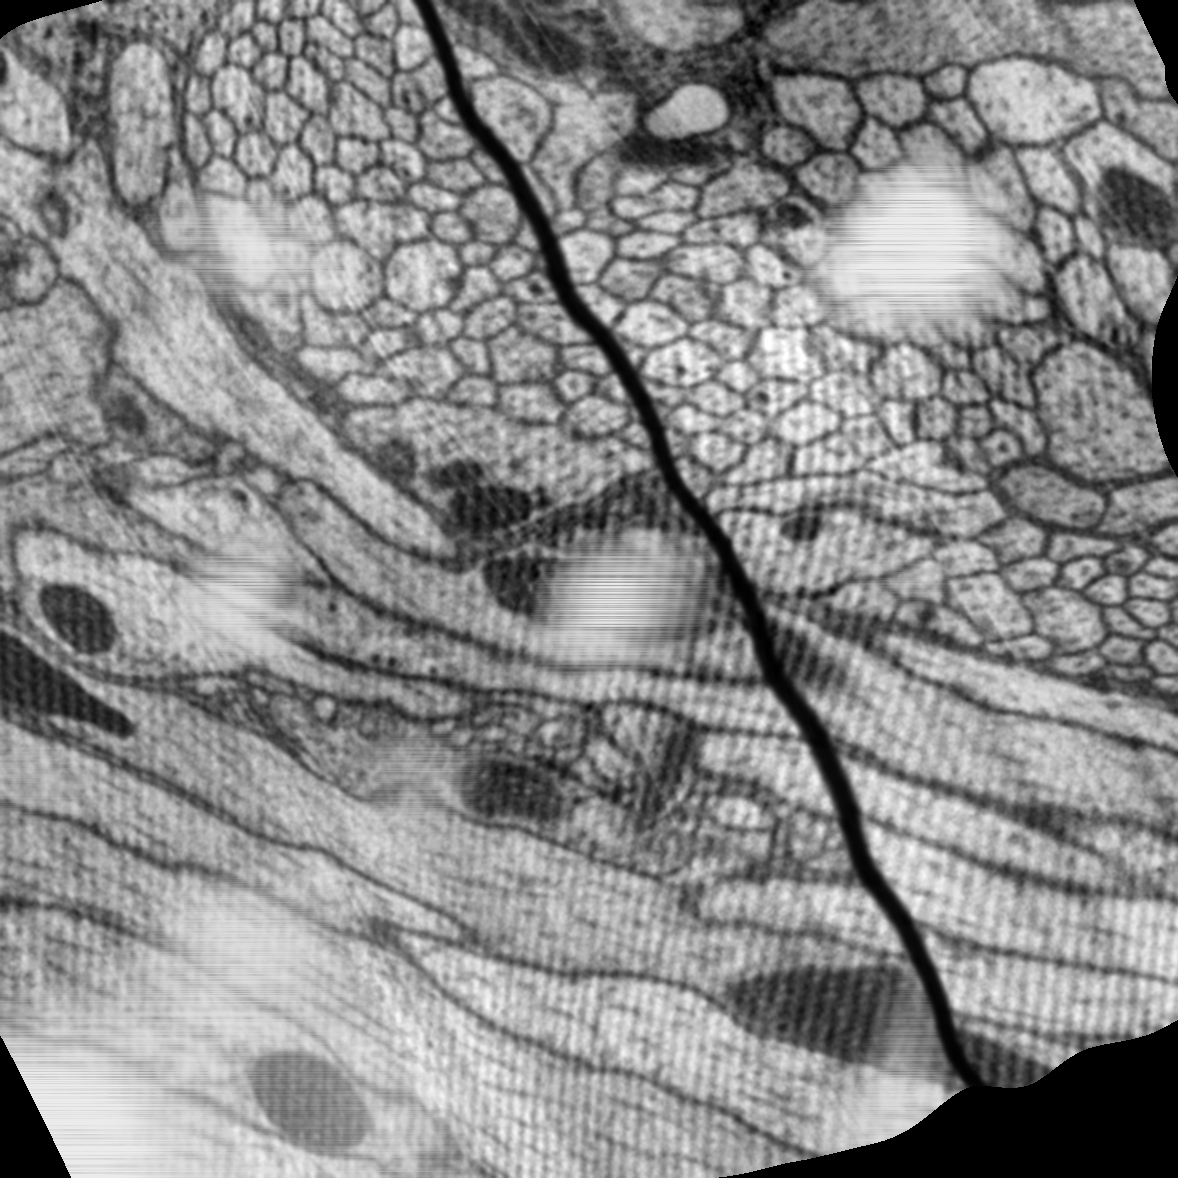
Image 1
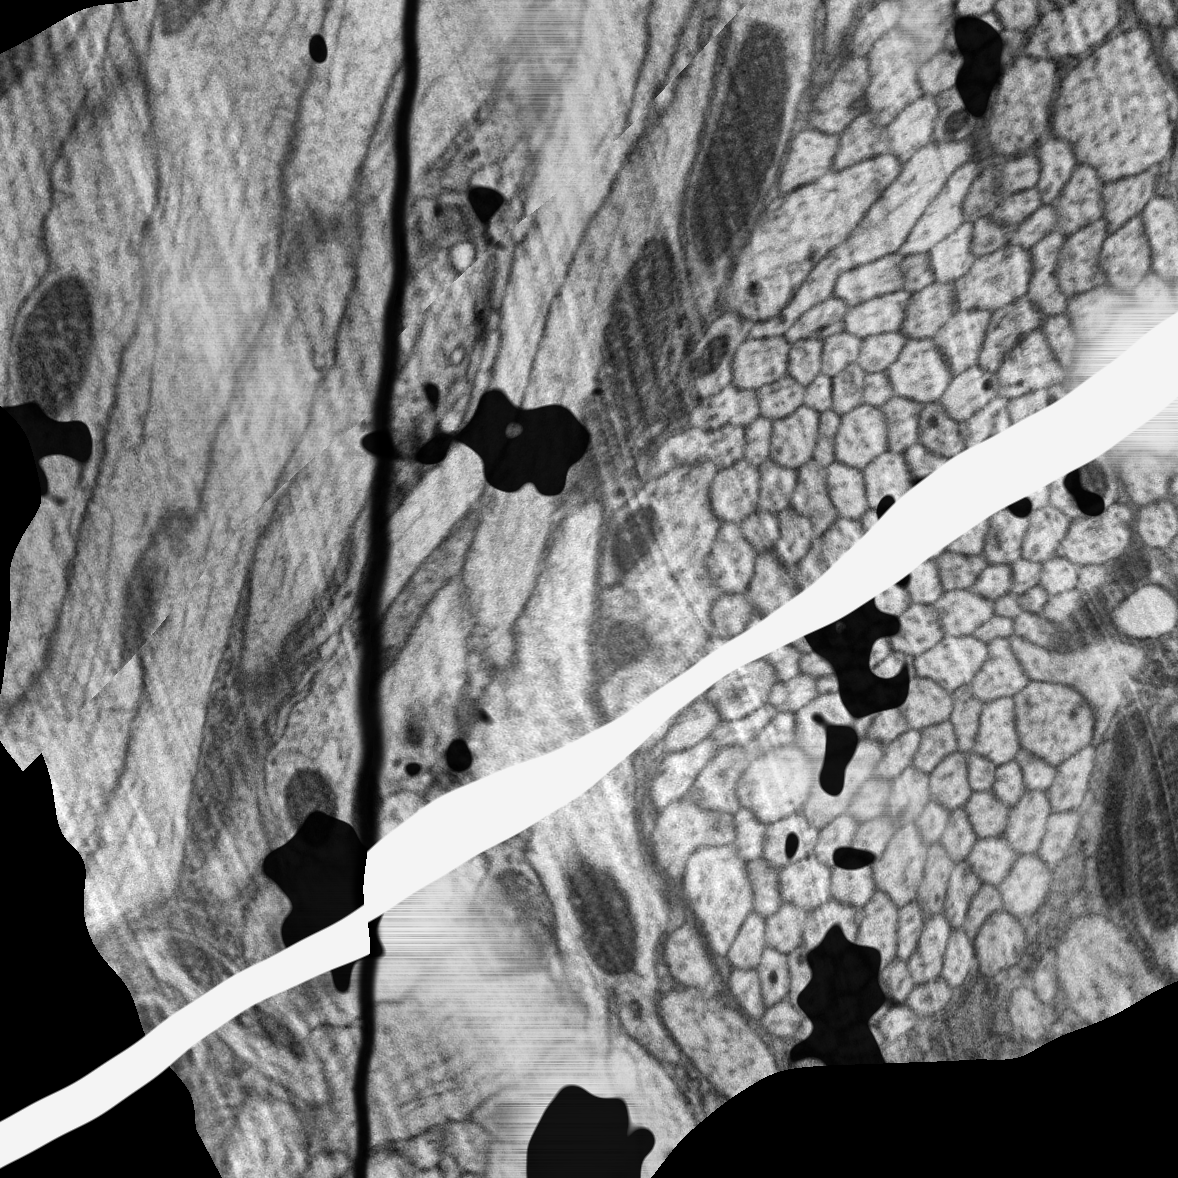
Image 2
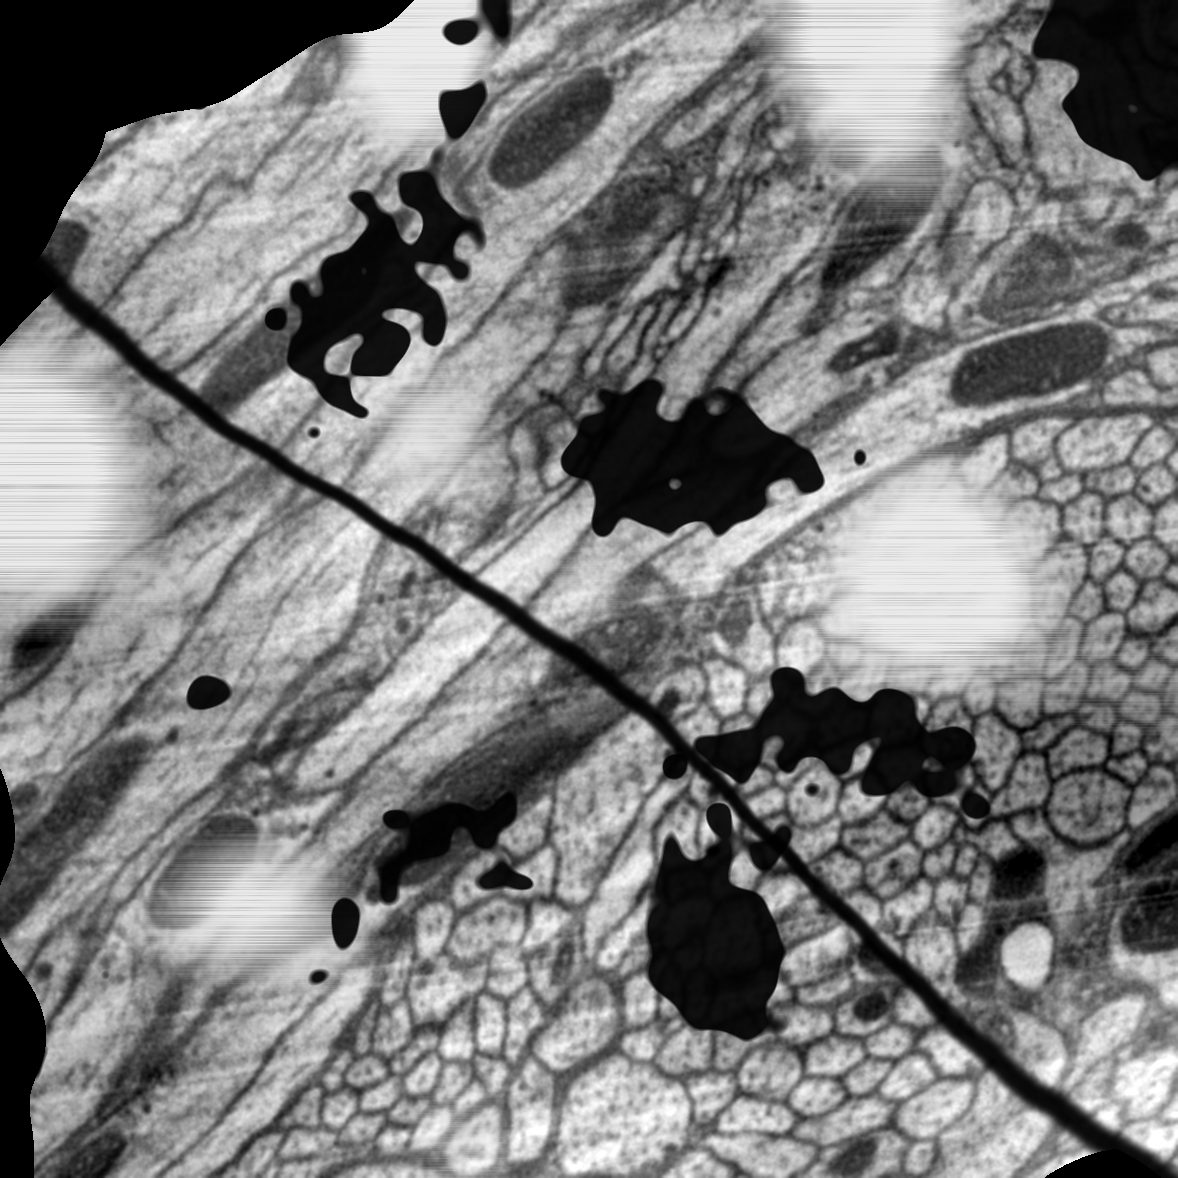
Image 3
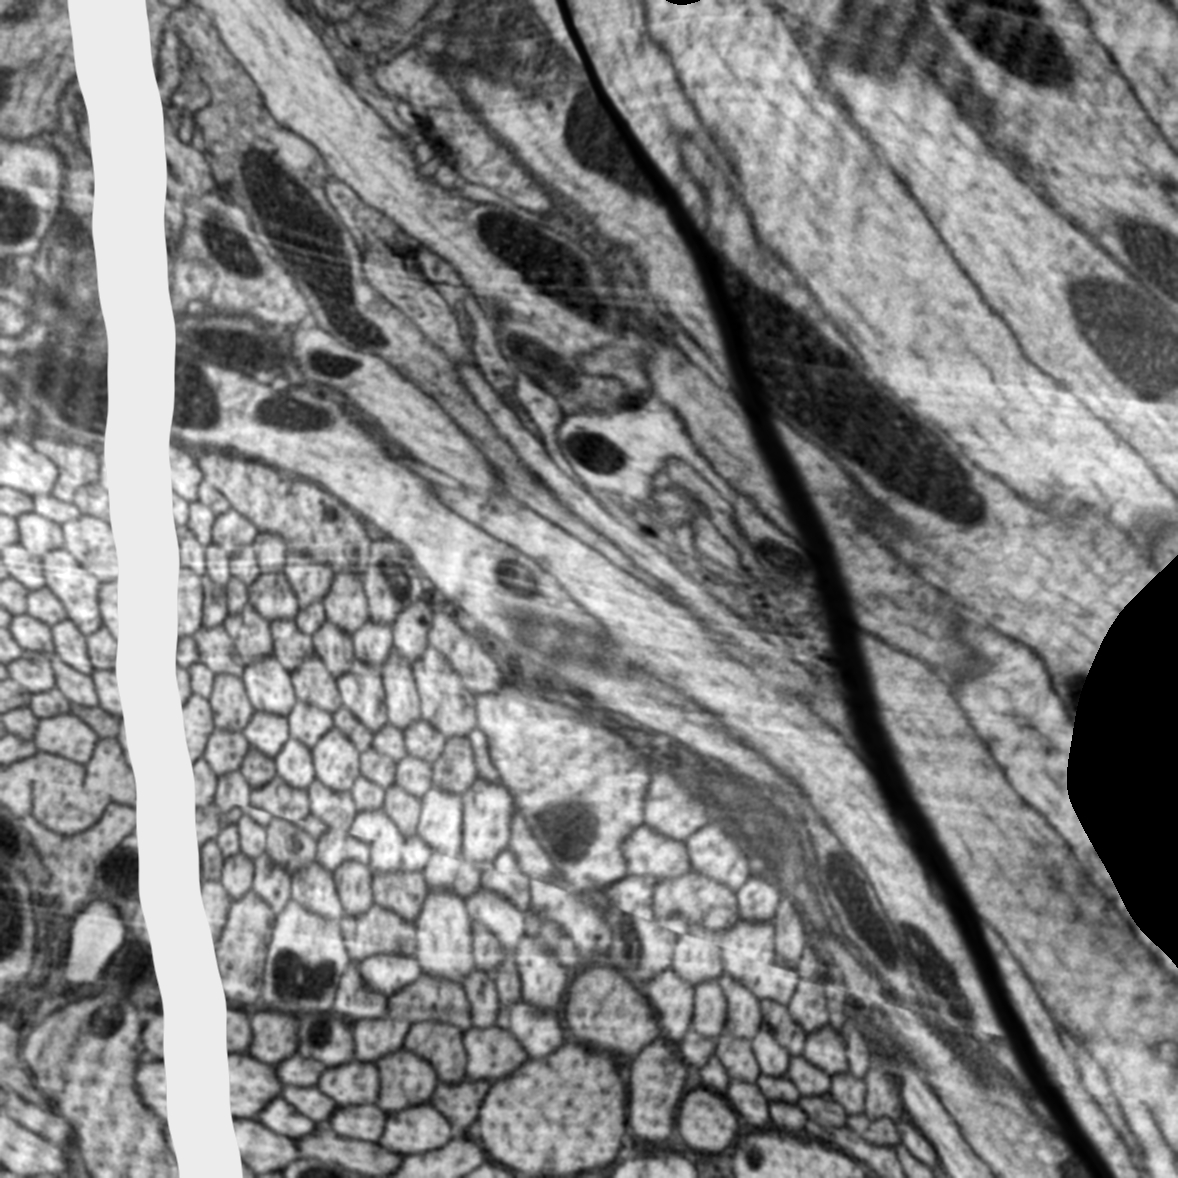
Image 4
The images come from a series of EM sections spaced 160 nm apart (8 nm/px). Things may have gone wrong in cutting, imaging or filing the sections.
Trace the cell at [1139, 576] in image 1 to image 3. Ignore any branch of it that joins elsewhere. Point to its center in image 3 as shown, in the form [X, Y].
[454, 1076]

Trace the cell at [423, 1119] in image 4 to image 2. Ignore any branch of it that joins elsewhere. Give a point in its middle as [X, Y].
[1160, 215]

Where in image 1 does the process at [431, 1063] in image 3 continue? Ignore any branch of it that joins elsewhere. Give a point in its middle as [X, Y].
[1154, 613]

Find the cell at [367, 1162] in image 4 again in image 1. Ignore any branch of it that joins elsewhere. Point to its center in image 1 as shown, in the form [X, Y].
[938, 158]

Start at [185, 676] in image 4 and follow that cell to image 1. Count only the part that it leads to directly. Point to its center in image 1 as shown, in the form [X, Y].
[491, 211]

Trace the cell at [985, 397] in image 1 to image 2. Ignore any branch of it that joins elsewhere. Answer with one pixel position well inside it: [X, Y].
[1039, 224]

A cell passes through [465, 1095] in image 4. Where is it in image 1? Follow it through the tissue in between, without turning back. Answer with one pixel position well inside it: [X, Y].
[1028, 346]

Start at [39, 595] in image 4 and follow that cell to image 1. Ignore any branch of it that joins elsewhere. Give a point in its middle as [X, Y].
[384, 184]

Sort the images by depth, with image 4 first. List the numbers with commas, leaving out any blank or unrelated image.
4, 3, 2, 1

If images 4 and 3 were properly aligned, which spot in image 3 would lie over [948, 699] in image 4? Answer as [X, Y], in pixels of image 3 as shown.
[191, 629]

